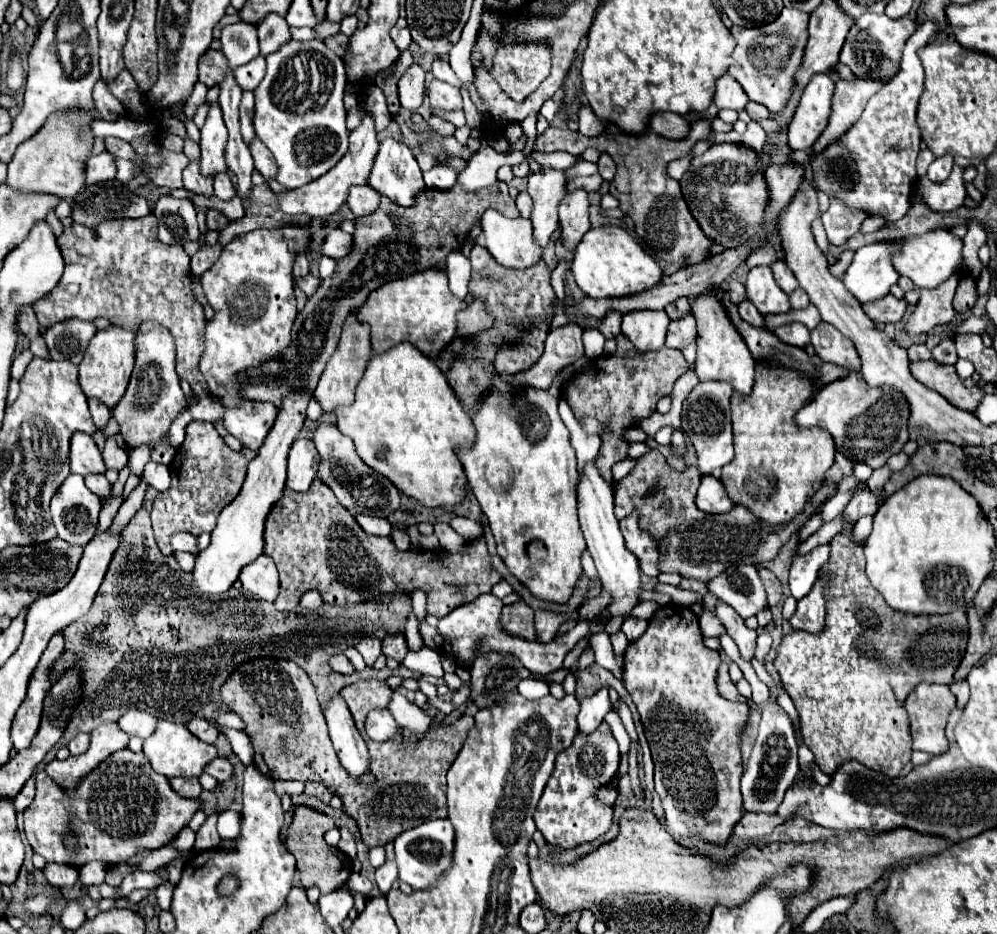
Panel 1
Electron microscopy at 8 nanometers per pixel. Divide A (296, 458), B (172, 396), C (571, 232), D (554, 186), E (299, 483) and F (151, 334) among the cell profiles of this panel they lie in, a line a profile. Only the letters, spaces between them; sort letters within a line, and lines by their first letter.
A E
B F
C
D

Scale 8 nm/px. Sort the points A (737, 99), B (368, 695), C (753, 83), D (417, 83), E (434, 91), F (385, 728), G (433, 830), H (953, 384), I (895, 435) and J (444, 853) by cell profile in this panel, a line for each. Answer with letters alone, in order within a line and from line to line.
A
B
C
D
E
F
G J
H
I

